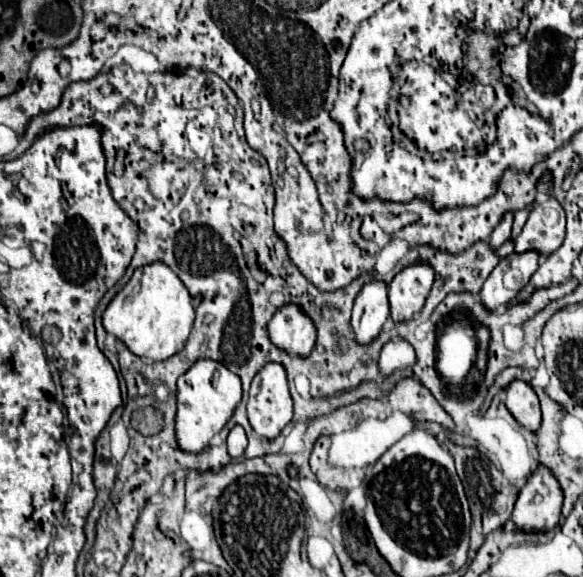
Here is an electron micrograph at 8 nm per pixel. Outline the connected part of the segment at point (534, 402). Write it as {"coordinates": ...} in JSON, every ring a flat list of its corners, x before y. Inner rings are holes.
{"coordinates":[[512,380,506,388,506,408,528,430,540,428,540,400,524,380]]}

